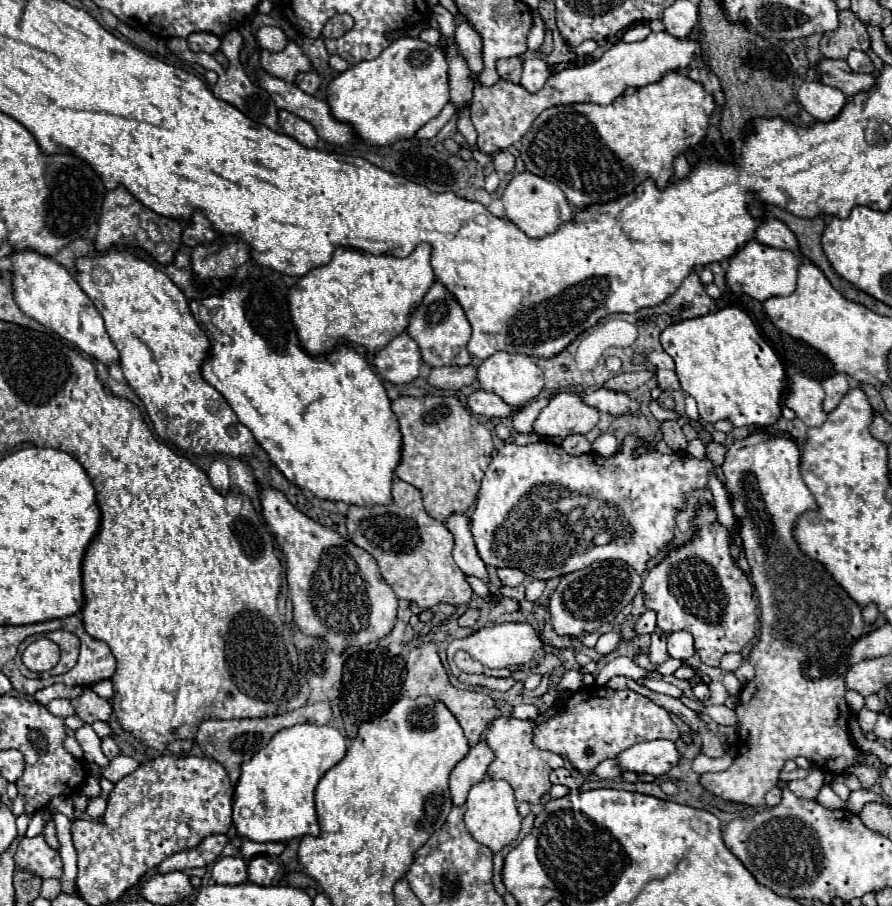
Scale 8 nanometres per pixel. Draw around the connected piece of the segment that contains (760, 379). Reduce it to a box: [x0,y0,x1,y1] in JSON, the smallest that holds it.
[659,307,785,427]

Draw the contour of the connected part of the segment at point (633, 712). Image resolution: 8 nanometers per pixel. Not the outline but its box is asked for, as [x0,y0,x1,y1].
[533,685,679,773]

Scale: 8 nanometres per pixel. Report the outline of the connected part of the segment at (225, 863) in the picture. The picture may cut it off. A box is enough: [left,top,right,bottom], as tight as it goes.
[211,857,247,885]

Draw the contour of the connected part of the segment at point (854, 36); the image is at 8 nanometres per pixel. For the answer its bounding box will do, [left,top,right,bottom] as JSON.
[821,11,871,59]

